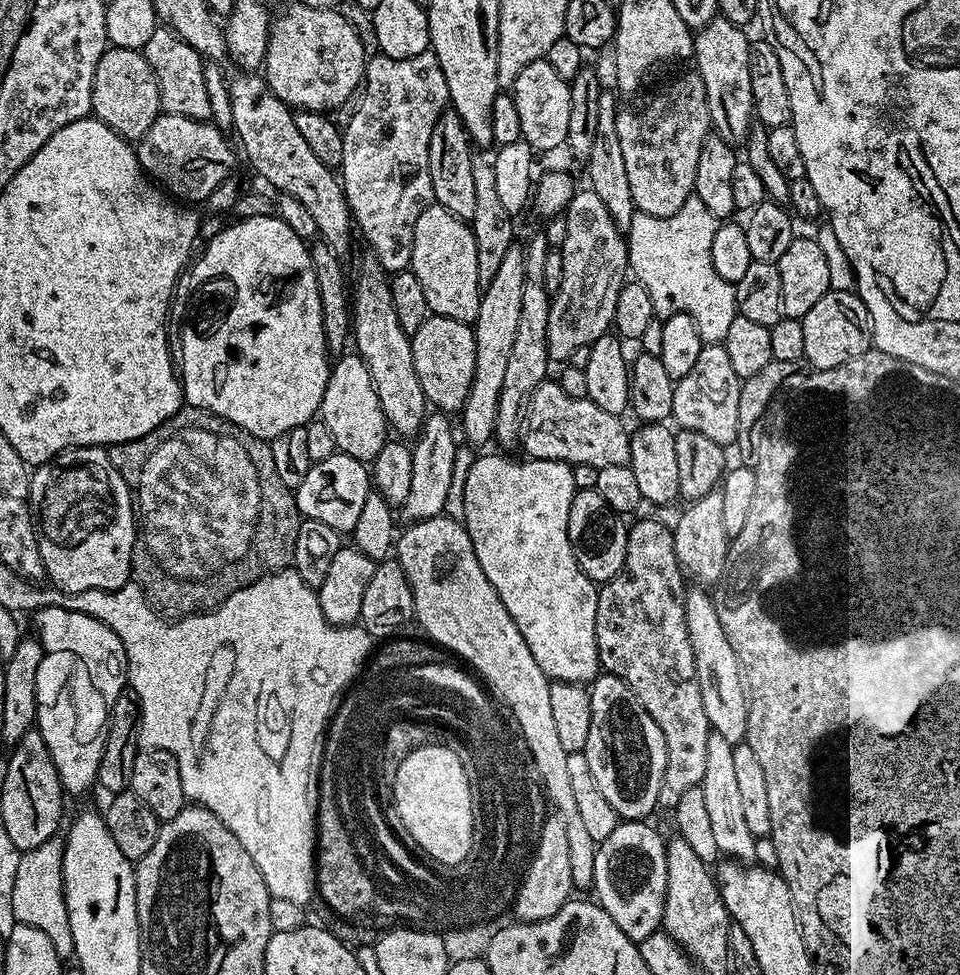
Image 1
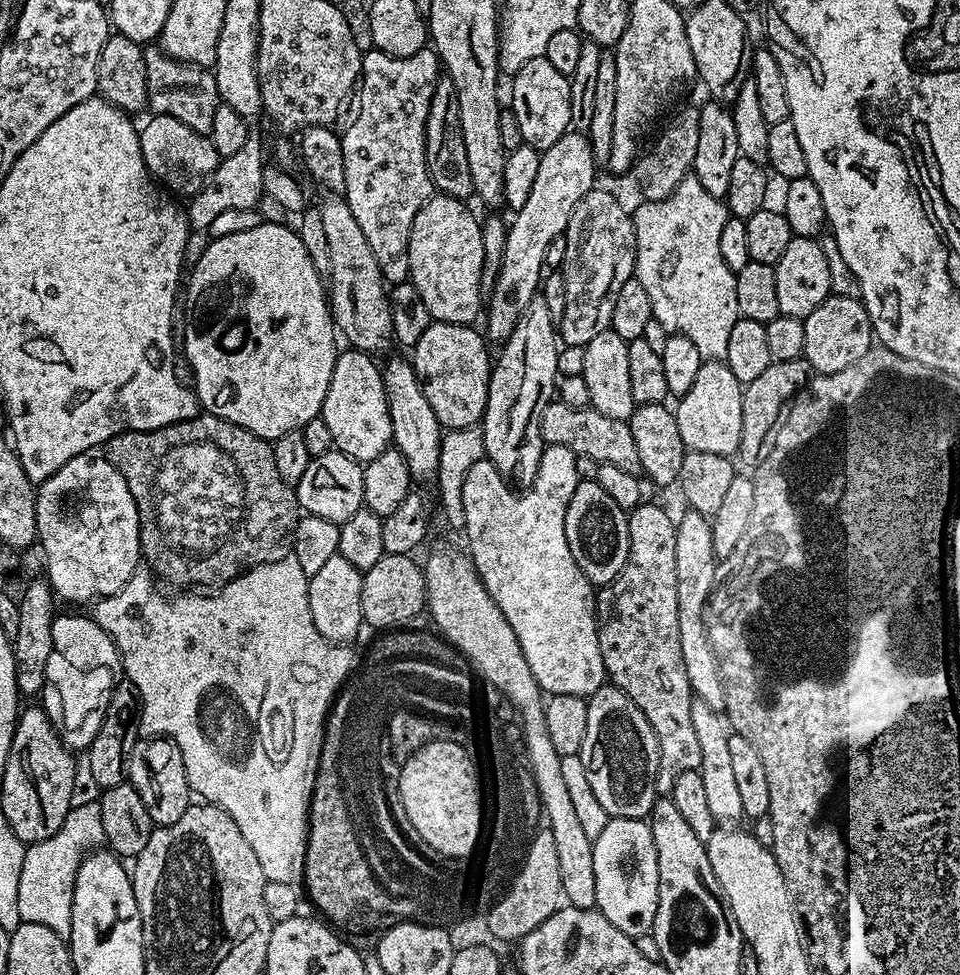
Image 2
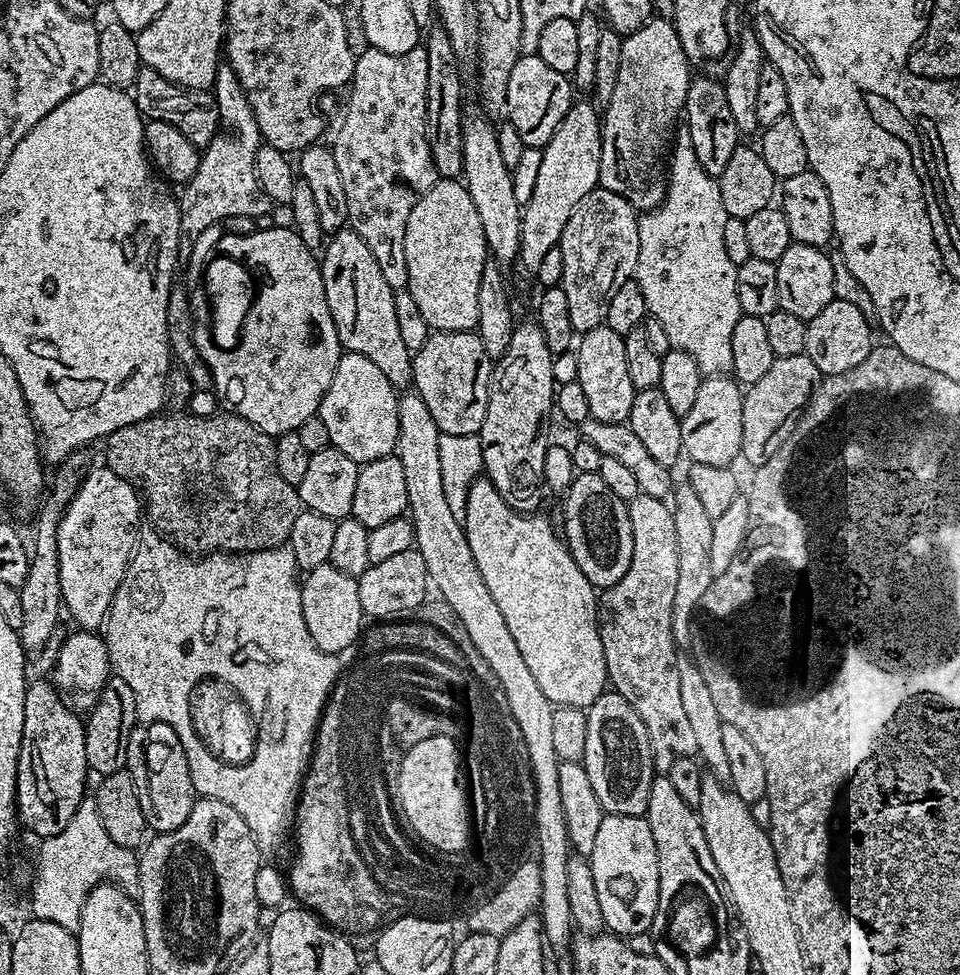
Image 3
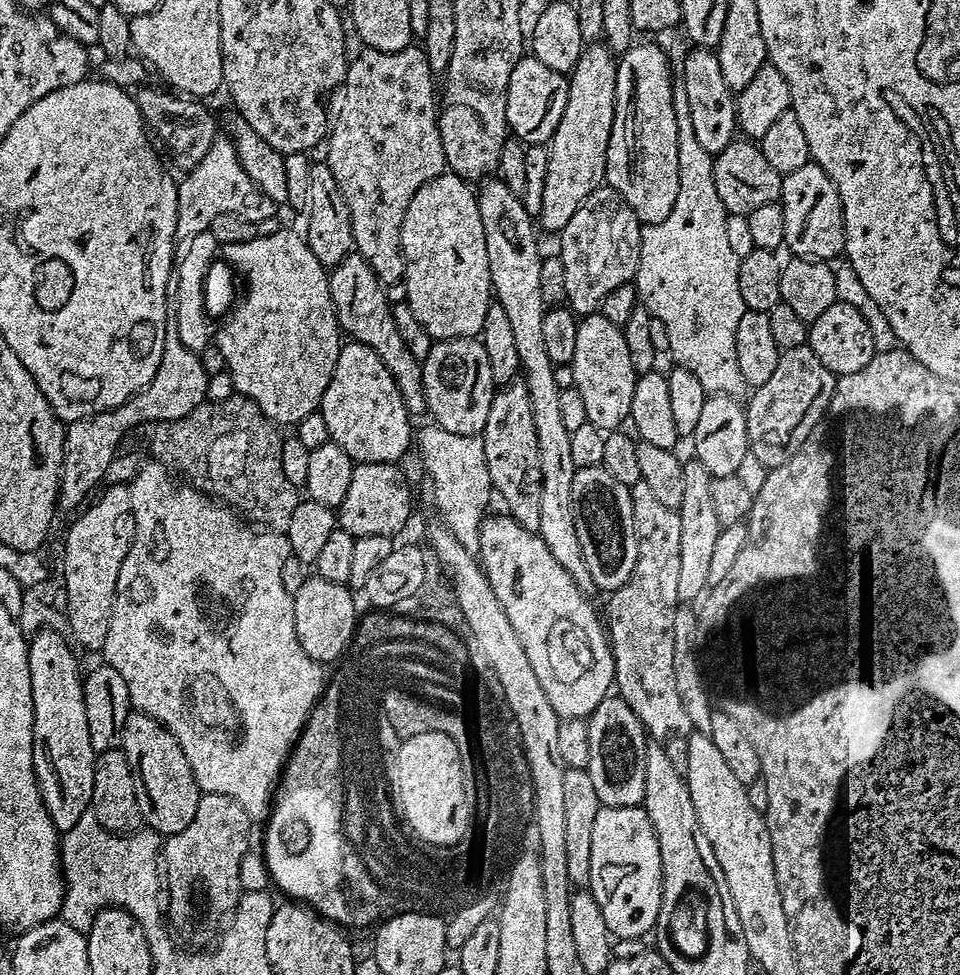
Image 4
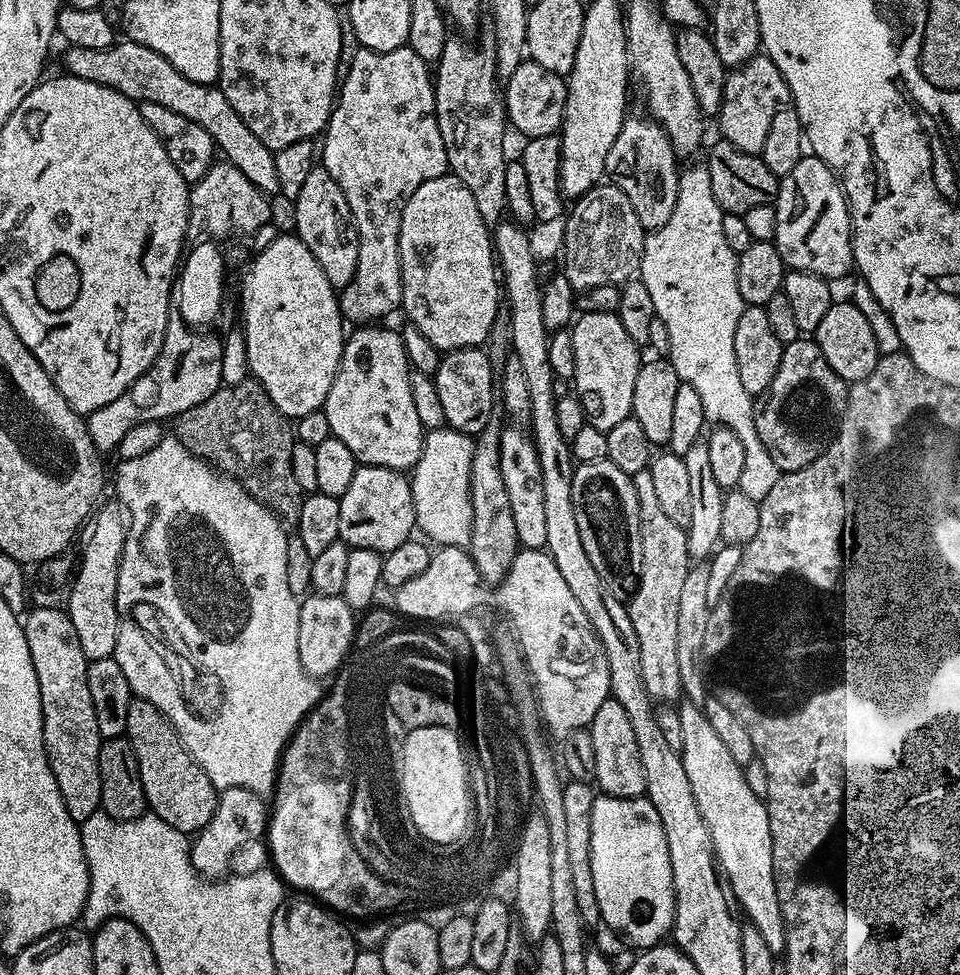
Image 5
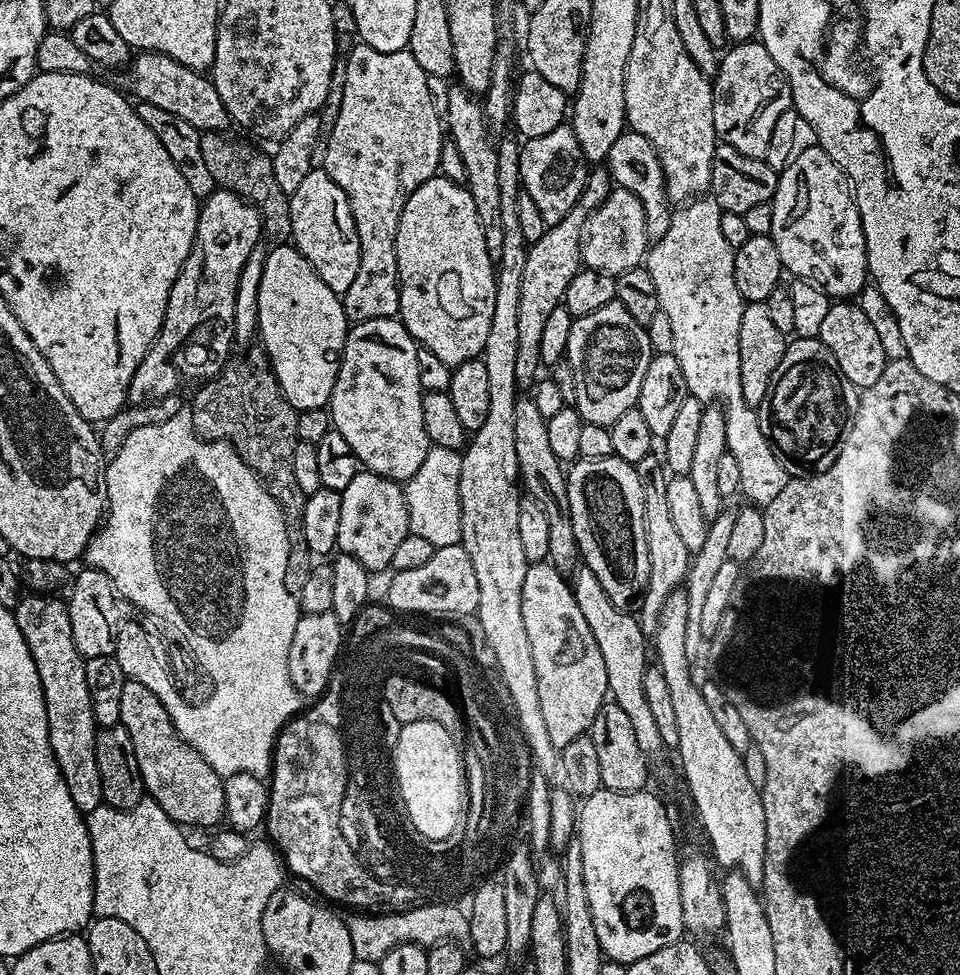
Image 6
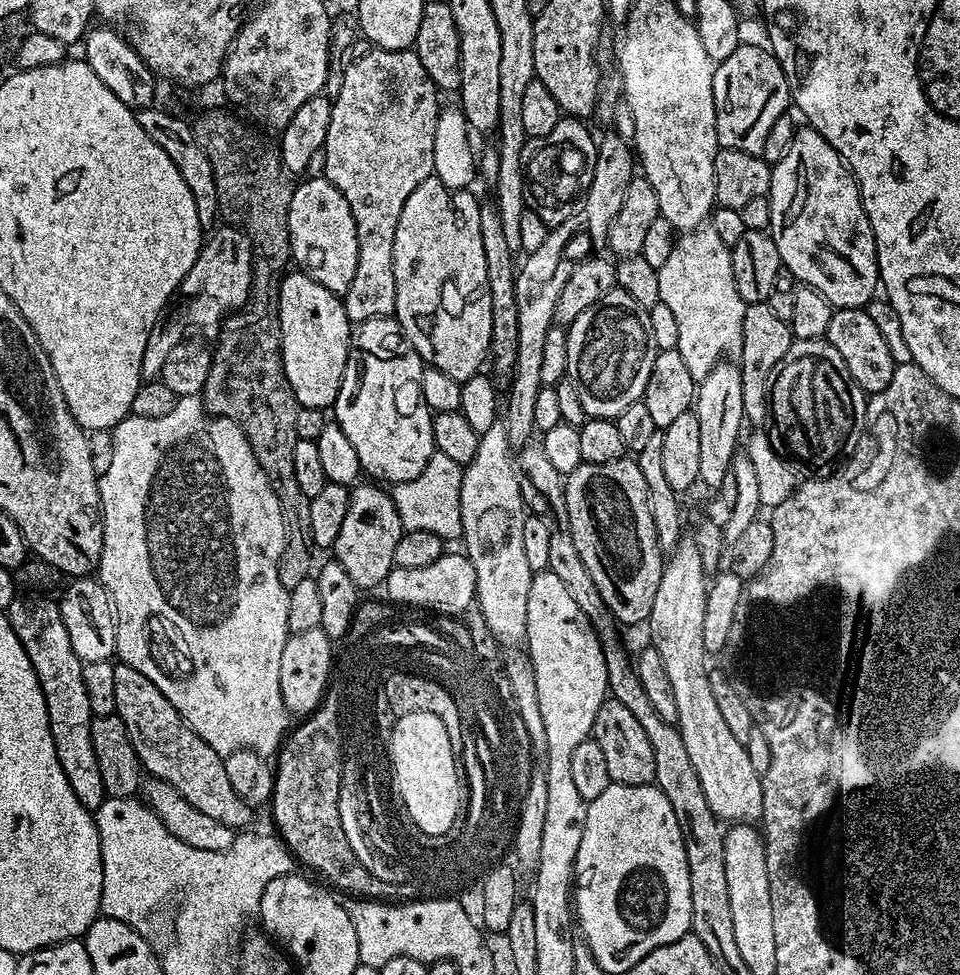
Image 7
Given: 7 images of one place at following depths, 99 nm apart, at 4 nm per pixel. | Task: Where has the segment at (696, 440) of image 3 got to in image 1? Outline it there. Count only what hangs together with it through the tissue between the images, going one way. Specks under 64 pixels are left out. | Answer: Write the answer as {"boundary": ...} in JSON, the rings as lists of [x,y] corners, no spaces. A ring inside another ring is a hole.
{"boundary":[[[723,343],[705,344],[698,354],[690,374],[675,381],[674,402],[671,419],[686,430],[694,430],[725,446],[735,445],[738,434],[738,394],[742,381],[734,374],[730,354],[726,354]]]}

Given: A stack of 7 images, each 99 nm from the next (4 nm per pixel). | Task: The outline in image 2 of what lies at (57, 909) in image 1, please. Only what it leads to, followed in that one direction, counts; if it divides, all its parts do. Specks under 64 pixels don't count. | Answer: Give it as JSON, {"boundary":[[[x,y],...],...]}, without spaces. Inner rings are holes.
{"boundary":[[[95,799],[77,803],[66,814],[62,826],[50,838],[25,847],[22,874],[18,874],[18,914],[25,924],[37,924],[68,937],[72,925],[74,882],[80,864],[89,852],[105,843],[102,810]]]}

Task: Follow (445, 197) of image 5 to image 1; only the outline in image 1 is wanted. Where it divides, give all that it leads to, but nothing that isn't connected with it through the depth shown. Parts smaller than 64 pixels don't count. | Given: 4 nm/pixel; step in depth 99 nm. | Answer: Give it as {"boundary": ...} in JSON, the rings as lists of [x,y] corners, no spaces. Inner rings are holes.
{"boundary":[[[438,203],[429,204],[414,226],[414,254],[410,271],[422,282],[429,313],[472,324],[478,314],[482,286],[478,282],[475,236],[465,221]]]}

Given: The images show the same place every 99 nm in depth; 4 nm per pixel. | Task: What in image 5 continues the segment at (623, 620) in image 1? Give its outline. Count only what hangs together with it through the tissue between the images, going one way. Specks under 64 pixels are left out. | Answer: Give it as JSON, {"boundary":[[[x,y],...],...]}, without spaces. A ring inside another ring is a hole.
{"boundary":[[[651,471],[637,472],[632,477],[634,494],[638,494],[638,534],[642,538],[642,574],[636,592],[627,601],[630,622],[634,622],[634,635],[638,638],[638,658],[642,662],[642,682],[646,682],[648,695],[656,702],[679,701],[682,696],[678,670],[678,601],[686,574],[690,567],[688,534],[685,525],[673,522],[658,503]]]}

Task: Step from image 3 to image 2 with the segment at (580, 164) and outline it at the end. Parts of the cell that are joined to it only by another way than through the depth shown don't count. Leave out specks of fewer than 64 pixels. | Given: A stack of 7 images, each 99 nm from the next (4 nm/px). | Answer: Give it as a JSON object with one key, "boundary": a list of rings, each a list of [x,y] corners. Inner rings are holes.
{"boundary":[[[569,130],[562,139],[554,142],[554,146],[541,151],[538,175],[534,177],[534,190],[530,190],[522,210],[515,212],[511,217],[513,220],[507,225],[501,269],[494,282],[494,290],[486,297],[486,336],[489,341],[508,340],[522,309],[530,303],[530,298],[537,296],[546,272],[546,246],[553,237],[562,235],[567,230],[570,214],[574,214],[574,206],[578,206],[578,202],[582,202],[585,194],[592,191],[597,183],[596,171],[598,165],[585,133]]]}

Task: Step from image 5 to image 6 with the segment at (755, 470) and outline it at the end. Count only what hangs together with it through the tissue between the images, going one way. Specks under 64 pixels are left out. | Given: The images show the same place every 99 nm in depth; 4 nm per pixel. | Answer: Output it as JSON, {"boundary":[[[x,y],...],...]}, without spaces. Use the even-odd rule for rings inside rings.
{"boundary":[[[697,198],[677,207],[670,218],[670,226],[660,240],[655,241],[646,253],[646,267],[654,278],[654,290],[658,290],[660,310],[670,318],[674,330],[674,346],[671,354],[682,366],[682,378],[686,378],[688,395],[705,402],[715,402],[724,410],[726,418],[726,446],[728,452],[738,458],[742,470],[740,492],[748,495],[753,505],[769,504],[782,491],[790,479],[788,472],[778,462],[762,426],[757,409],[742,398],[742,362],[738,358],[738,326],[742,326],[742,310],[746,301],[738,294],[734,283],[734,249],[722,234],[722,209],[711,198]]]}

